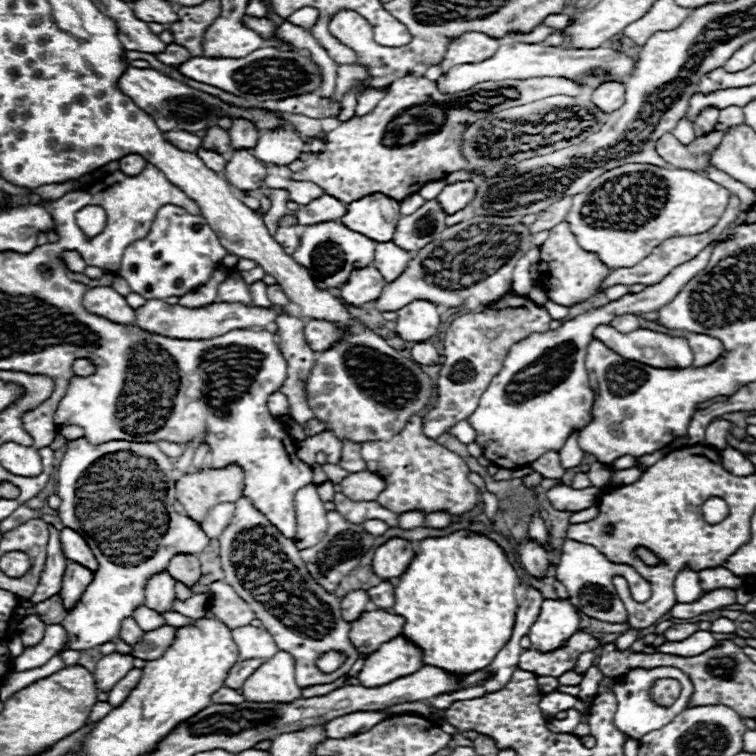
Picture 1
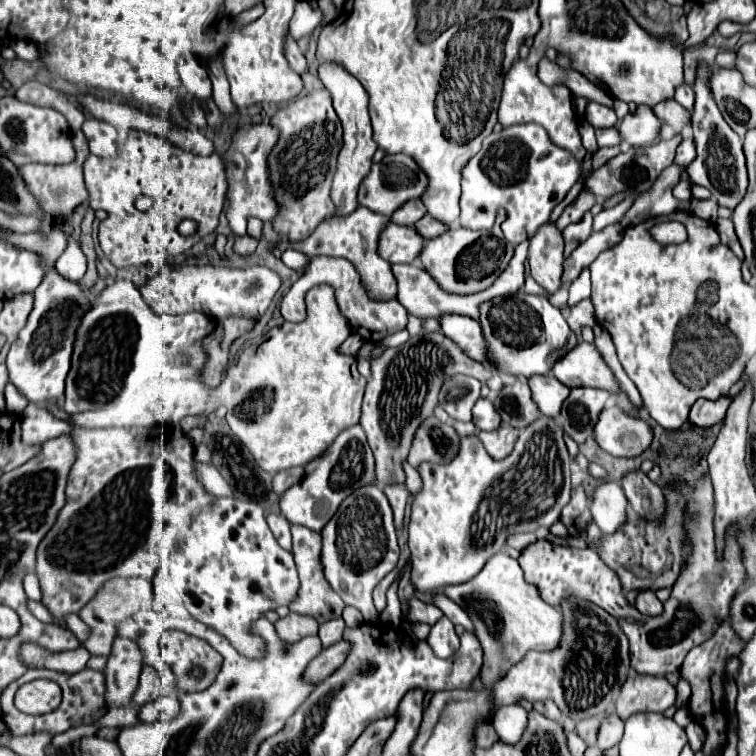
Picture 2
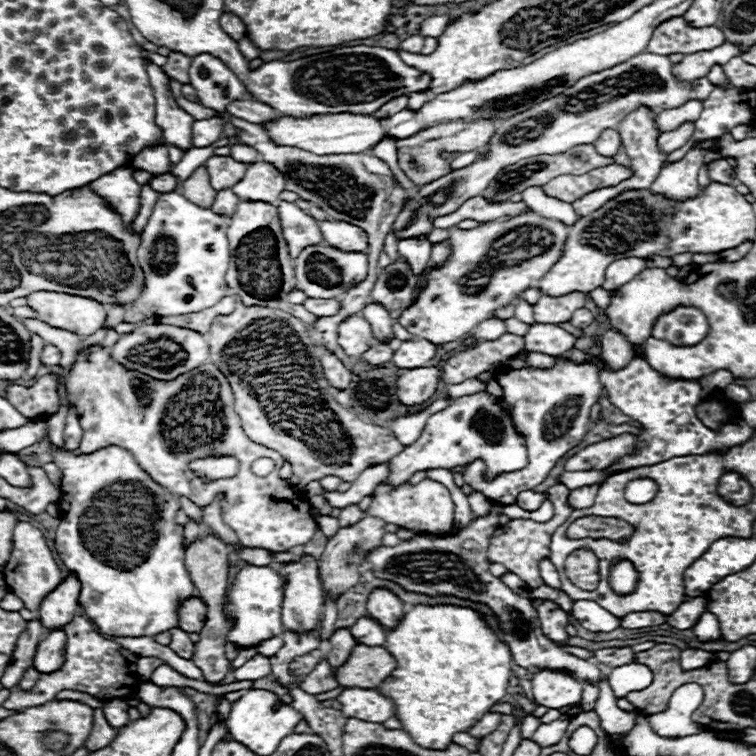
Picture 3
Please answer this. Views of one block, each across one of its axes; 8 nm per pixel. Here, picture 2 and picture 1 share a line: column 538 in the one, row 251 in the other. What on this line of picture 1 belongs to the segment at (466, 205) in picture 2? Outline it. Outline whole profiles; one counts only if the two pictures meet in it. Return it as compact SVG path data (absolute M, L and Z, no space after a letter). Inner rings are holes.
M166 204L156 212L150 234L126 248L118 274L128 282L132 292L144 296L146 300L164 300L168 296L182 296L194 290L194 286L206 282L226 254L228 252L218 242L218 236L210 230L202 216L188 214L182 206Z

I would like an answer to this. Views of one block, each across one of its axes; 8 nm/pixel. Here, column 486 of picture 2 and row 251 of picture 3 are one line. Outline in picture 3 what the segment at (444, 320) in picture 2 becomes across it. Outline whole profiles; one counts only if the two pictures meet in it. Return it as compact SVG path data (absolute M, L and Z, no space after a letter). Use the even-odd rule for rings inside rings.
M320 222L320 230L324 238L330 242L330 246L338 246L338 250L362 250L368 248L368 234L350 224L350 222Z

